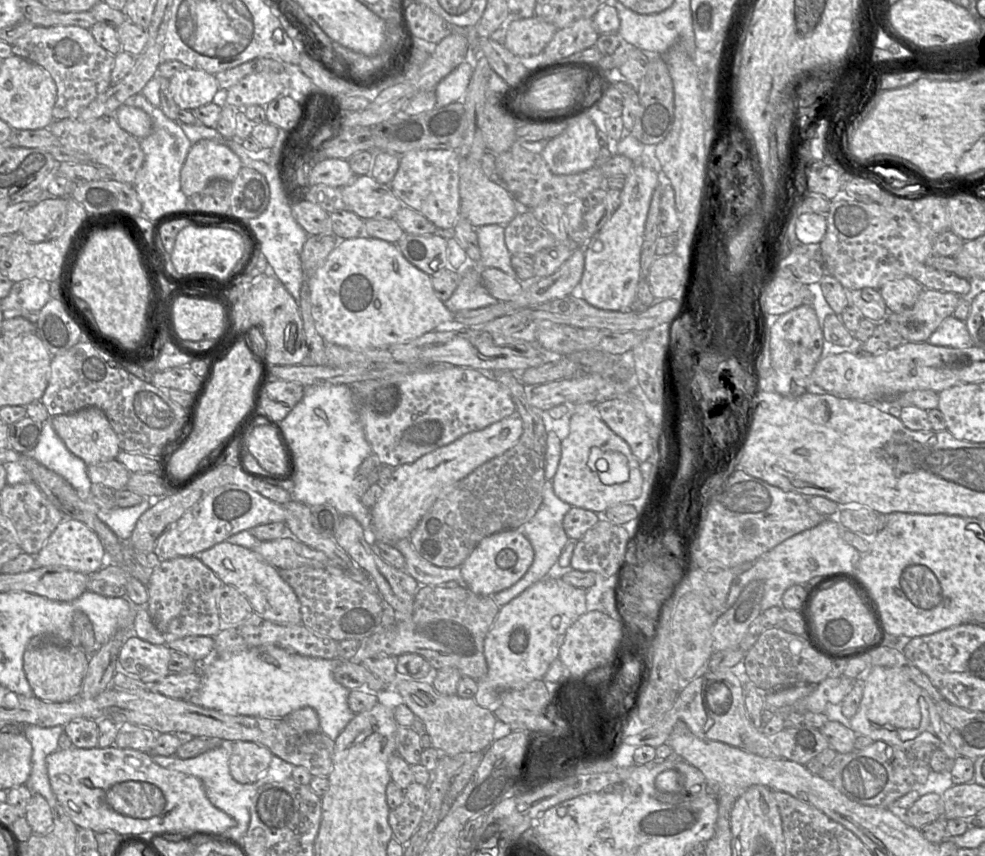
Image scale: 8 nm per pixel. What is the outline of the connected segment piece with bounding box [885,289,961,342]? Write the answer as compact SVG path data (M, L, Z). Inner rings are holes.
M923 289L912 308L902 313L888 312L885 320L905 341L925 342L960 302L961 296L955 293Z

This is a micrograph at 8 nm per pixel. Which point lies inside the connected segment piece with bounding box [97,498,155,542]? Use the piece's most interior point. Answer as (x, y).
(122, 521)

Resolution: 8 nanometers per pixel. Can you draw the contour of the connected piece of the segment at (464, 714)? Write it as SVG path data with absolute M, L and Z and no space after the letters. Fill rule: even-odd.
M398 672L394 688L402 696L404 704L423 721L432 747L441 754L456 756L460 753L484 752L494 741L493 730L497 719L492 711L480 707L474 698L440 694L428 681L411 679Z

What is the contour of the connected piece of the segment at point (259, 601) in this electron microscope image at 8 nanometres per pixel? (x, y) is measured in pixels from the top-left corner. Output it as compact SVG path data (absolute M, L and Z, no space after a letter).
M223 541L197 556L223 584L231 585L242 593L251 604L253 611L262 618L279 625L301 624L301 605L294 590L281 578L278 569L267 563L255 551Z

